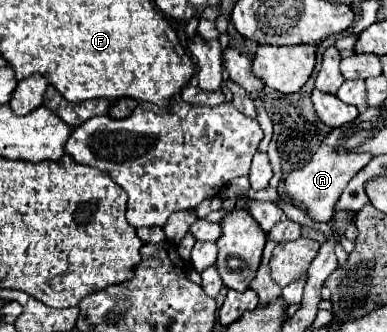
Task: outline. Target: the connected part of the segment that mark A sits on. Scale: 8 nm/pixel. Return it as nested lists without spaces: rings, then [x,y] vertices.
[[[321,145],[319,151],[313,155],[313,159],[297,171],[291,171],[291,175],[285,181],[285,195],[287,199],[301,207],[303,211],[307,211],[307,215],[315,221],[323,221],[327,223],[333,217],[333,207],[339,199],[339,195],[343,193],[343,189],[347,187],[347,183],[371,161],[371,155],[367,153],[337,153],[335,149]]]

